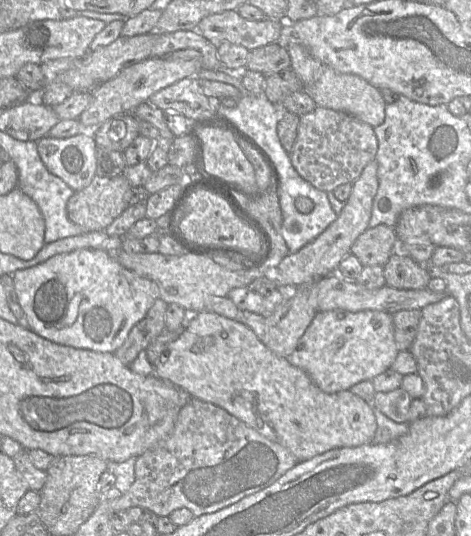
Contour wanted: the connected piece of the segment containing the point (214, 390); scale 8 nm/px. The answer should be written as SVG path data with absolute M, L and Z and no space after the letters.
M206 310L189 316L179 336L162 352L155 375L184 389L192 398L223 408L269 440L287 448L299 462L331 449L371 443L377 429L372 404L350 390L323 392L305 371L273 353L251 328Z

